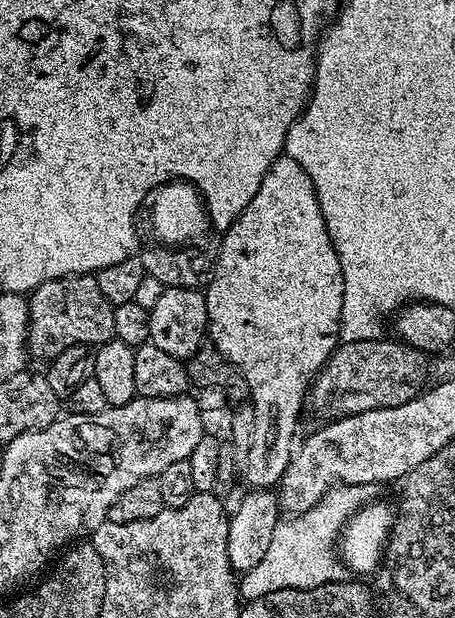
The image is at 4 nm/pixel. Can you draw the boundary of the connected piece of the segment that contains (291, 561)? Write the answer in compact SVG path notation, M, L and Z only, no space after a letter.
M341 484L329 487L324 496L310 510L293 515L289 522L281 522L274 530L274 538L266 555L254 570L239 577L238 587L245 601L274 594L274 590L287 588L313 588L345 579L346 569L338 559L334 545L343 533L349 517L359 512L373 499L373 489L367 484Z

